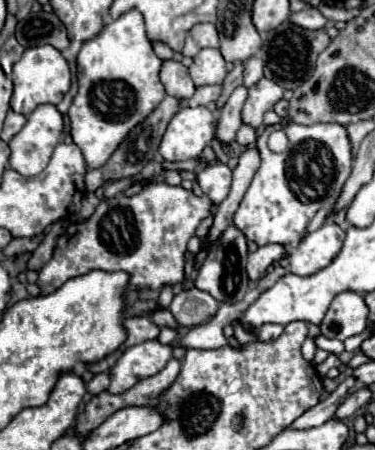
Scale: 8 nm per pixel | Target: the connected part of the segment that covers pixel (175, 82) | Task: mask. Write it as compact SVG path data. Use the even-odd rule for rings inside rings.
M164 60L162 68L160 68L160 82L166 88L166 94L182 98L182 100L190 98L196 90L196 86L188 74L188 68L176 60Z

